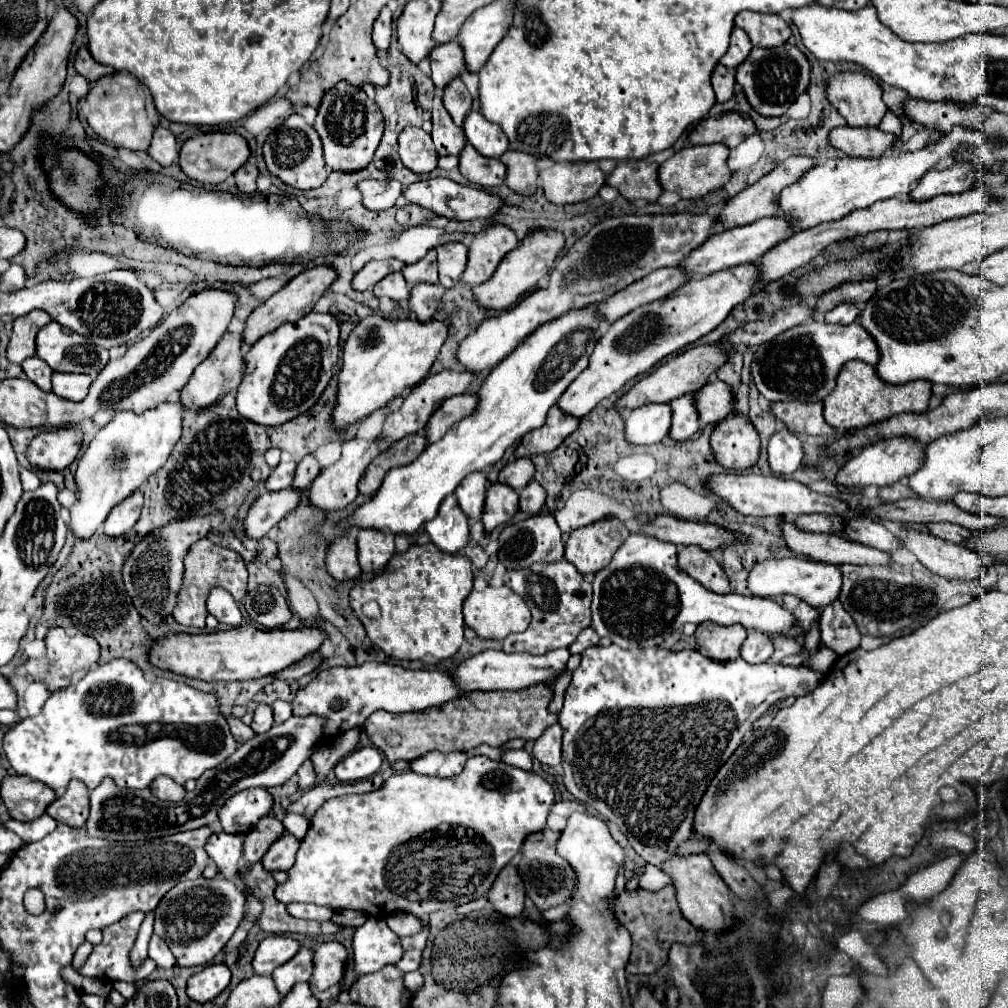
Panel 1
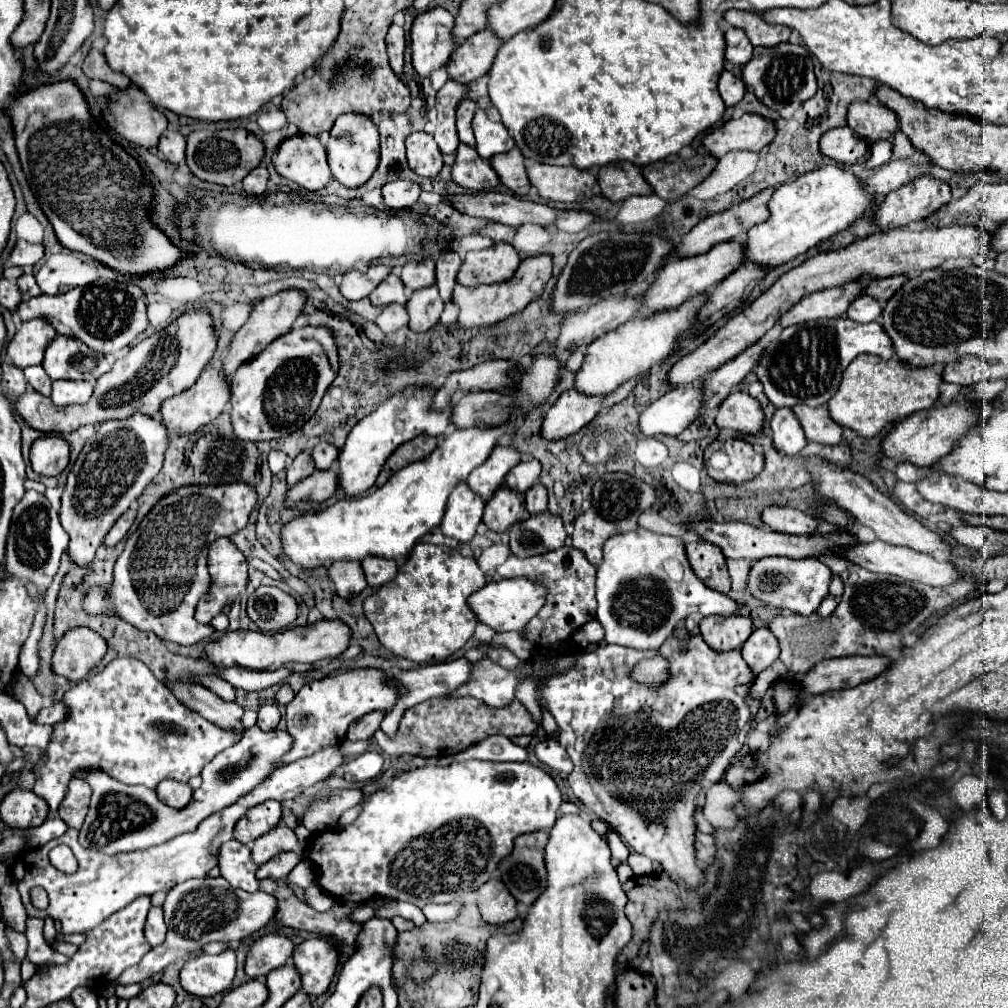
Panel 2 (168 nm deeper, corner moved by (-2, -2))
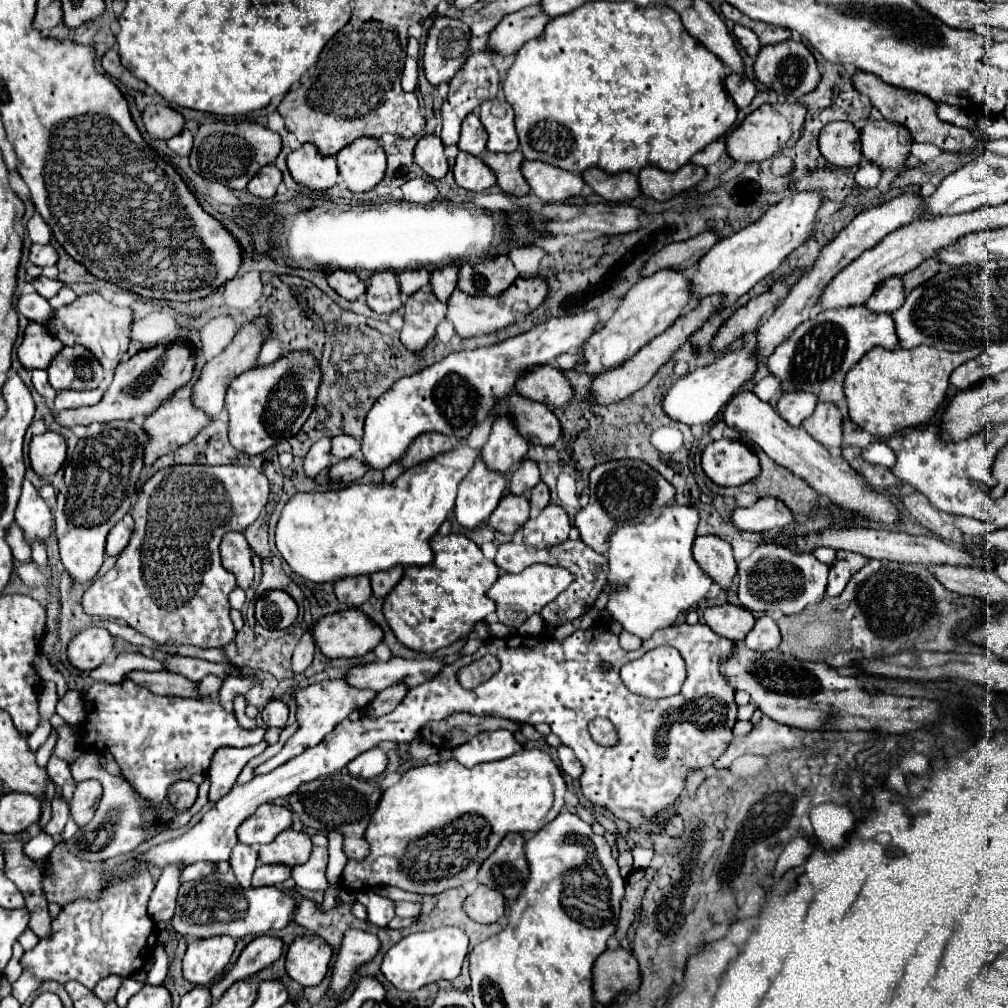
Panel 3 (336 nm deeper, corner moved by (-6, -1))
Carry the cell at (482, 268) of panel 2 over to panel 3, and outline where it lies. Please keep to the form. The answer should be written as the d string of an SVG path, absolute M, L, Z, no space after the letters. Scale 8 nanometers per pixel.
M495 255L475 265L463 263L457 287L469 295L499 295L519 277L507 255Z

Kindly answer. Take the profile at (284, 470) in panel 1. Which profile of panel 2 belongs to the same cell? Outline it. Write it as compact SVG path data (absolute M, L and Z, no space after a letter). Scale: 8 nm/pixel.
M305 450L301 452L293 462L291 466L287 468L287 484L289 486L295 486L299 480L307 478L309 474L315 472L315 466L313 466L313 458L311 458L311 452Z

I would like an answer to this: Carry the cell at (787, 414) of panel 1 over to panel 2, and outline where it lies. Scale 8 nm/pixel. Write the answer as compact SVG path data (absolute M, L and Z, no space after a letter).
M797 404L793 406L793 412L799 418L809 442L819 442L819 444L829 444L829 446L841 442L843 428L837 422L833 422L827 406L809 408L805 404Z

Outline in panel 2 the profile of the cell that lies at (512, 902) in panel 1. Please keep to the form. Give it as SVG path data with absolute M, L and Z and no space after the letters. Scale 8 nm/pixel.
M499 878L487 880L477 890L477 906L487 924L505 924L517 916L515 898Z

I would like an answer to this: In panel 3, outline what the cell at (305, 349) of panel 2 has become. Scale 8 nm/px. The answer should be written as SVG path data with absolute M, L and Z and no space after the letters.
M289 351L271 365L241 373L227 389L229 441L235 449L257 455L293 437L309 419L321 385L321 367L311 351Z

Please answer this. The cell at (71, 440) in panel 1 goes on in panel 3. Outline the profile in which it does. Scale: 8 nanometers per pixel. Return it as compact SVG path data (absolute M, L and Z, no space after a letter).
M45 431L41 435L33 435L29 443L29 459L31 467L39 477L49 477L57 473L67 457L67 443L63 435Z

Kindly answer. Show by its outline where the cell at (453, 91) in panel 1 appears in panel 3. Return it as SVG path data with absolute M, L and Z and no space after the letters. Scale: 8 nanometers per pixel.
M469 113L465 117L463 127L461 127L461 139L457 147L471 155L481 155L485 151L485 127L481 125L475 113Z

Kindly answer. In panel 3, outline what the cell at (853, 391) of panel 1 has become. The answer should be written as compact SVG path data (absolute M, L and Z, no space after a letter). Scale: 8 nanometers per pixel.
M985 345L967 347L959 352L939 351L933 347L915 347L915 349L893 349L885 351L881 347L871 349L865 353L865 357L847 373L843 389L845 389L845 399L847 399L847 409L849 409L849 419L859 425L861 429L869 431L873 437L891 437L893 433L899 433L907 427L917 427L921 423L927 423L933 419L937 407L945 401L947 395L947 385L949 385L949 375L955 367L961 363L978 357L985 351Z

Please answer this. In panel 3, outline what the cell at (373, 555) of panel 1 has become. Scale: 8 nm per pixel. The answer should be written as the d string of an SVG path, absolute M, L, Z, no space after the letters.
M395 565L393 569L387 569L387 571L381 571L381 573L371 573L369 579L371 579L373 595L383 599L401 581L401 575L403 575L403 567L401 565Z

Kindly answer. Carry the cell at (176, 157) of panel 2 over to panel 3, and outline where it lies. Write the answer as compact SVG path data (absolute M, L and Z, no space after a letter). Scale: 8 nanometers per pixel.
M183 129L179 135L171 137L171 139L167 141L167 145L169 145L177 155L187 157L189 151L191 151L191 145L193 145L193 135L191 135L187 129Z

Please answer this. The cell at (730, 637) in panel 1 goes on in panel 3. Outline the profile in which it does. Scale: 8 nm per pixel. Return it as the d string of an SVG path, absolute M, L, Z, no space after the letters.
M721 605L705 609L705 623L721 637L731 641L743 641L745 635L753 629L753 615L751 611L735 605Z

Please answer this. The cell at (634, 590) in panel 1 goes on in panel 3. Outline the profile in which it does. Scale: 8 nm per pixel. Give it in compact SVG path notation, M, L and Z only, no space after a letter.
M675 505L665 507L651 525L621 527L611 535L607 585L615 591L609 591L607 611L611 619L621 623L623 631L643 641L651 639L657 629L673 625L683 611L707 599L713 581L695 563L691 553L697 523L699 513L695 507Z

